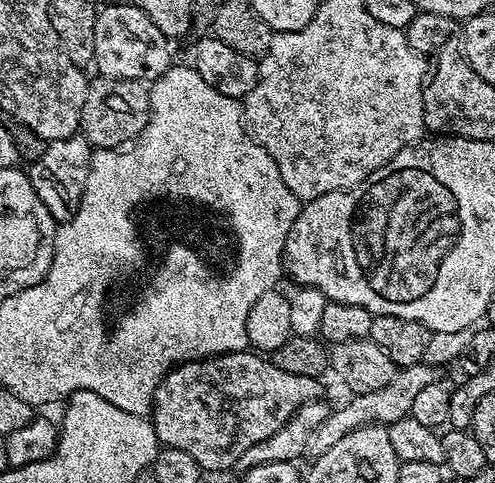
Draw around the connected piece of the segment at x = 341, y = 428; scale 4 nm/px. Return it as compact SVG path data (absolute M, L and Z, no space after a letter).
M424 361L413 366L398 368L390 384L383 385L383 388L372 393L353 395L342 407L334 406L330 410L327 421L323 421L323 425L319 425L319 429L313 431L305 455L310 460L315 460L323 453L327 453L327 449L331 449L331 445L337 444L342 437L347 437L347 433L355 433L355 429L363 429L374 425L388 425L406 418L411 409L411 401L415 401L420 390L444 377L444 370L440 366L430 365Z

